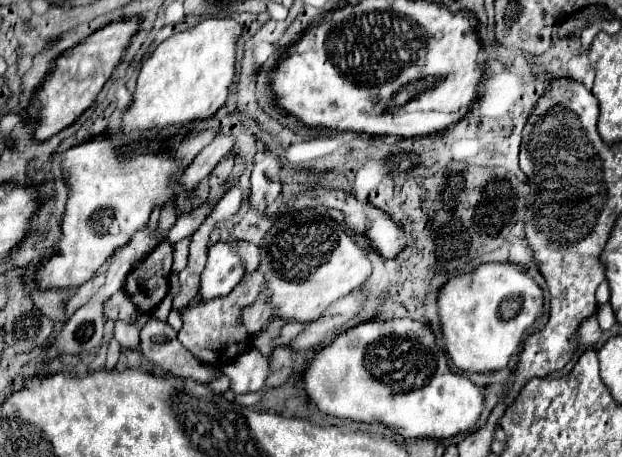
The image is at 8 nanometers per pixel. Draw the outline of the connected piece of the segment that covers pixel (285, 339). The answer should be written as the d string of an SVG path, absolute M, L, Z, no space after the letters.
M291 321L291 323L285 323L279 337L273 341L273 347L279 347L279 345L285 345L289 343L293 337L297 337L301 331L303 331L305 323L297 323L297 321Z

